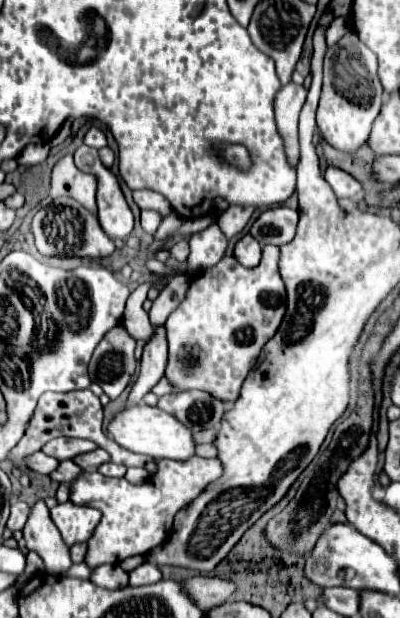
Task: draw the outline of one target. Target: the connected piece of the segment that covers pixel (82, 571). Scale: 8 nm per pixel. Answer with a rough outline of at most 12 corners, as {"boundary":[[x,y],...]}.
{"boundary":[[78,563],[64,573],[64,577],[88,579],[92,569]]}

